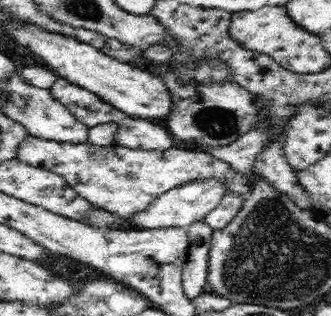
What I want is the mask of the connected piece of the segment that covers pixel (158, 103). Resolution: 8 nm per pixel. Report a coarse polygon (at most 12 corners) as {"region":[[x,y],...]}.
{"region":[[17,30],[68,82],[130,117],[167,120],[159,74],[73,36]]}

